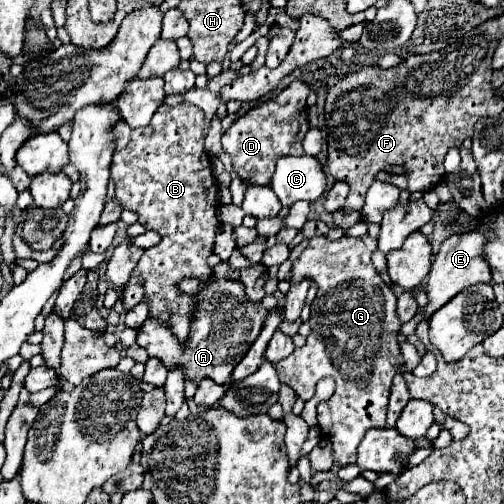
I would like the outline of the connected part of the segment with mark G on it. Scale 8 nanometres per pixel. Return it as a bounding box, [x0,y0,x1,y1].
[275,235,405,467]

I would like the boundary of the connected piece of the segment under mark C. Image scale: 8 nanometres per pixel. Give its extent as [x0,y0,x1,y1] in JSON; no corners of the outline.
[271,157,327,207]

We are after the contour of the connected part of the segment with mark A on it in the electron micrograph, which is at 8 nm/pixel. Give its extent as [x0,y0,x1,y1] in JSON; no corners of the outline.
[137,279,265,387]

